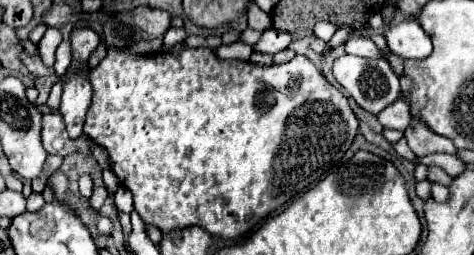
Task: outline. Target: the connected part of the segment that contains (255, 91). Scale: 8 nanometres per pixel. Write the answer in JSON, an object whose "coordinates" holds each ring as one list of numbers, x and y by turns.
{"coordinates":[[109,48,107,56,99,62,99,66,91,68,89,82,93,86,93,100,87,112,87,120,83,126,83,134,93,140,95,144,103,146,109,154,111,170,119,176,121,186,125,186,135,200,135,212,145,220,145,224,157,226,163,234,181,230,187,226,199,226,205,228,213,236,221,238,241,238,247,234,255,224,259,224,265,216,275,212,279,206,295,200,301,192,313,188,321,178,329,174,329,170,343,158,343,154,349,150,359,120,349,108,347,98,333,88,325,76,319,72,319,68,305,56,295,56,287,64,273,64,273,66,257,66,251,62,241,60,219,60,215,56,213,48,181,48,175,54,169,52,157,52,157,54,135,54,131,50,115,50]]}

